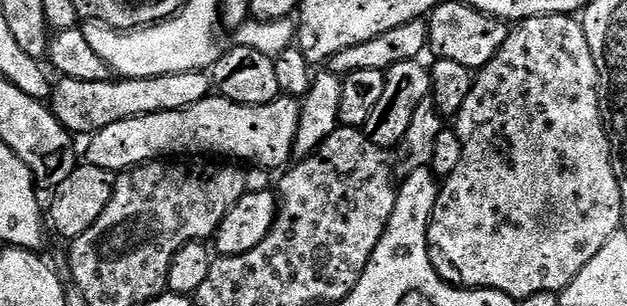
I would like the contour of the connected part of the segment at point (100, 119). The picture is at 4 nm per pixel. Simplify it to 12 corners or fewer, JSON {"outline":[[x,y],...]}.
{"outline":[[207,71],[141,80],[61,79],[50,107],[73,134],[189,108]]}

